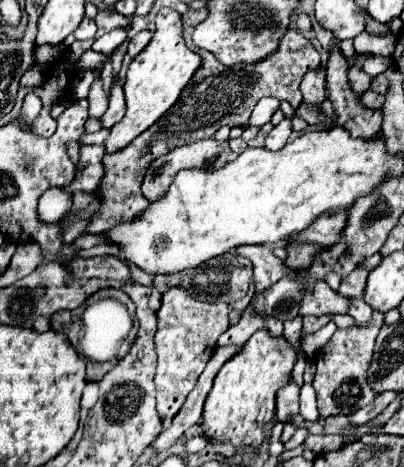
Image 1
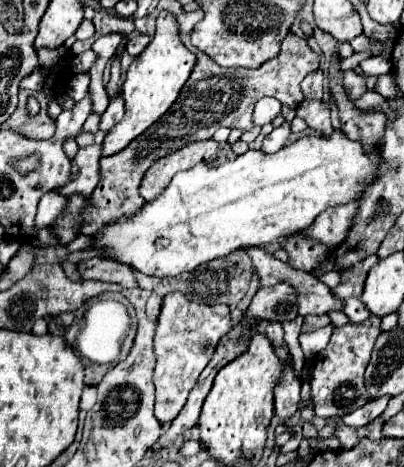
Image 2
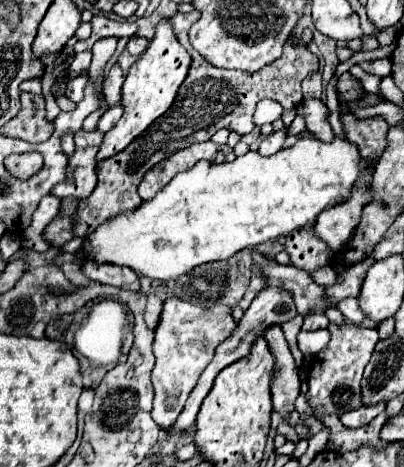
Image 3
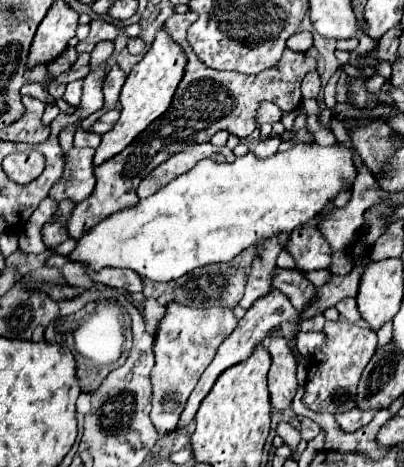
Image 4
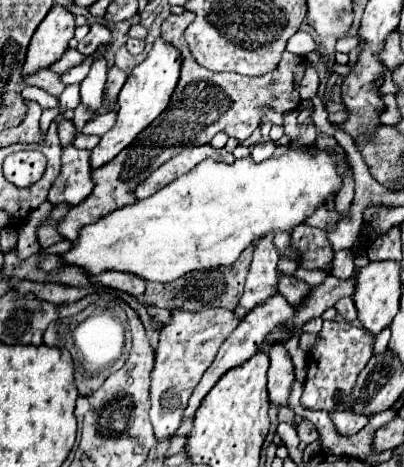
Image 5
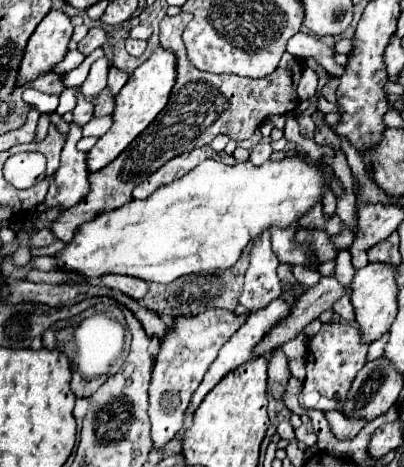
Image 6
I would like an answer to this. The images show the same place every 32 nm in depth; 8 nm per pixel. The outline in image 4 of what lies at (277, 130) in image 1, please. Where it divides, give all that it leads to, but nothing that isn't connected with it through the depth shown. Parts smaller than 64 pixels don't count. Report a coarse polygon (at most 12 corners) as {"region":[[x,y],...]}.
{"region":[[268,138],[254,146],[256,158],[276,154],[280,138]]}

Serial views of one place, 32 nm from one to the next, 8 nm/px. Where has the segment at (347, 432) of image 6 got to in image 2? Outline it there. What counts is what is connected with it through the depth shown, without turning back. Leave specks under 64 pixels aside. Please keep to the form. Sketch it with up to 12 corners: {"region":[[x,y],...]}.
{"region":[[374,400],[342,416],[352,428],[366,426],[386,408],[386,400]]}

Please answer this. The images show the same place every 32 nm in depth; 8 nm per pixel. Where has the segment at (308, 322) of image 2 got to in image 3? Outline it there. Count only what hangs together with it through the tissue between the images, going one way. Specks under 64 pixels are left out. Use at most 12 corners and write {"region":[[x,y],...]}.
{"region":[[324,314],[304,318],[302,330],[320,330],[328,326]]}

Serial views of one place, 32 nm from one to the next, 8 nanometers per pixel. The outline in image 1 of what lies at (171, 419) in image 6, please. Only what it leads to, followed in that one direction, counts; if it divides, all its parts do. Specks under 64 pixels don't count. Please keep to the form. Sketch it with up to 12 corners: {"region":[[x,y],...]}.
{"region":[[168,290],[154,336],[170,420],[230,326],[228,304]]}

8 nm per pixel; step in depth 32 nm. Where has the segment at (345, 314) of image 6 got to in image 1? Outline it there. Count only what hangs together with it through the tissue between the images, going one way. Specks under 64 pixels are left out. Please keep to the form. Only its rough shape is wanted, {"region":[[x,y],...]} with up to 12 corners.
{"region":[[350,298],[348,314],[356,324],[372,320],[372,308],[362,298]]}

